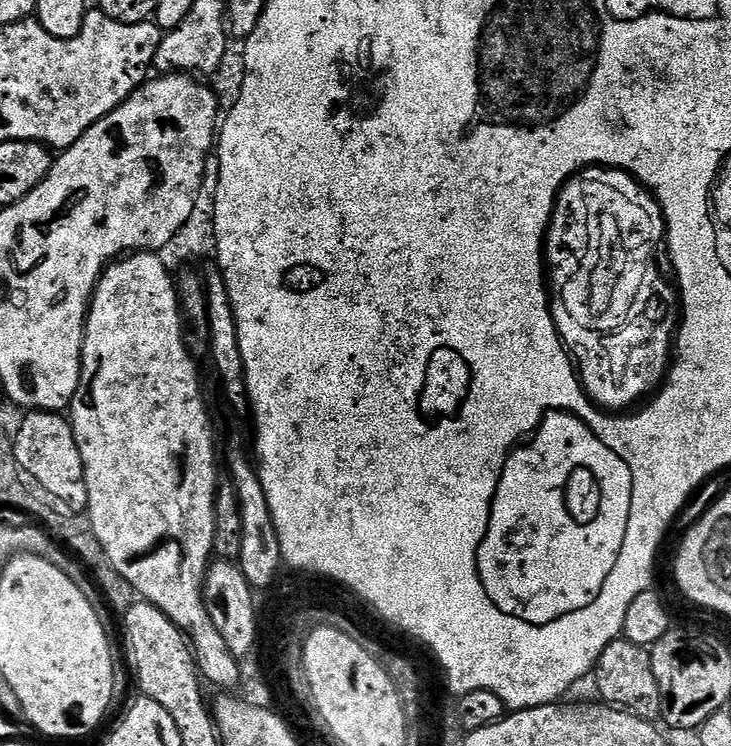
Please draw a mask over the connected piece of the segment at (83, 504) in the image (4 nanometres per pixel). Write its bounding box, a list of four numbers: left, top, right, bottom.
[15,411,88,514]

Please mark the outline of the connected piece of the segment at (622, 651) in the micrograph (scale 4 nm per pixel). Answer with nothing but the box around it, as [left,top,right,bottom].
[594,639,663,721]

